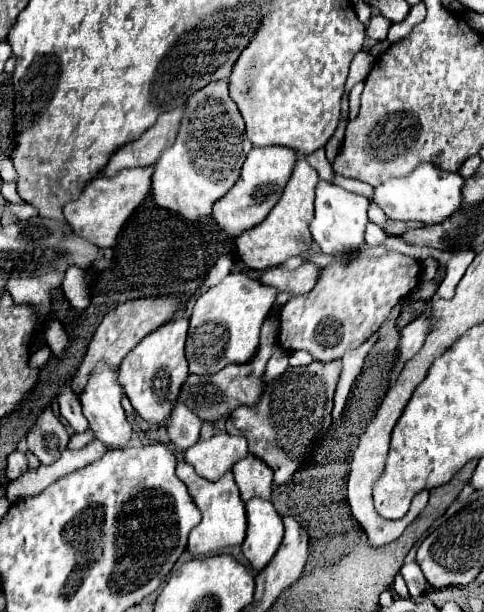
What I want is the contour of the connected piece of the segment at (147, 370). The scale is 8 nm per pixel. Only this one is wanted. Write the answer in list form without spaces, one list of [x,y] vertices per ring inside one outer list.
[[[179,317],[169,323],[163,323],[161,327],[151,331],[147,337],[143,337],[139,345],[135,345],[119,365],[117,373],[119,373],[119,383],[125,389],[125,395],[129,397],[133,409],[149,423],[159,425],[167,421],[173,409],[175,397],[179,395],[179,389],[189,375],[187,359],[183,353],[187,327],[189,327],[189,317]]]

